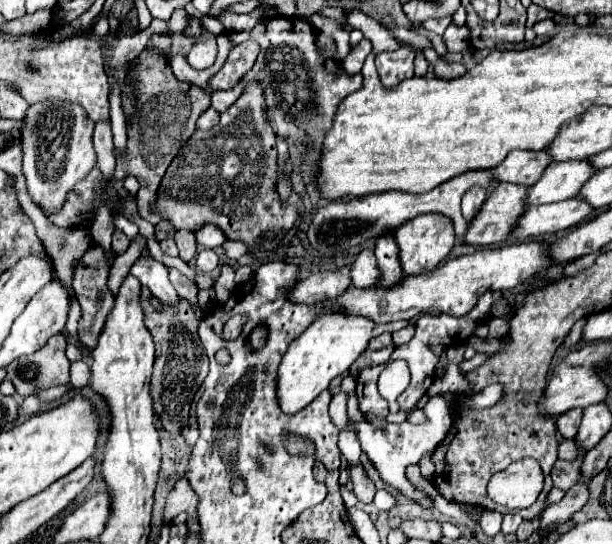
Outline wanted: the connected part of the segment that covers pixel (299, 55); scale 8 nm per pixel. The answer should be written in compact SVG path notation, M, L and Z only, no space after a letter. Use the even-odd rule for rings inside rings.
M277 16L277 18L267 18L267 20L259 22L253 30L245 30L245 32L225 30L221 36L217 36L217 44L219 44L217 60L211 68L205 68L205 70L191 68L189 62L185 60L185 56L175 56L169 60L169 64L171 64L177 80L195 84L203 90L209 90L209 80L225 64L229 50L235 44L249 40L249 38L261 46L255 66L251 68L251 72L247 72L247 76L235 88L211 90L211 106L219 114L225 112L243 94L243 88L247 88L247 84L257 82L263 88L269 122L271 122L277 138L283 138L293 144L303 144L303 146L317 144L317 150L321 152L323 140L325 140L327 132L331 130L331 124L335 122L337 106L349 94L353 94L355 90L359 90L363 86L363 78L361 78L361 74L347 76L347 72L341 70L343 66L339 60L323 56L323 52L317 48L317 30L307 20L301 20L295 16L291 16L291 18Z

